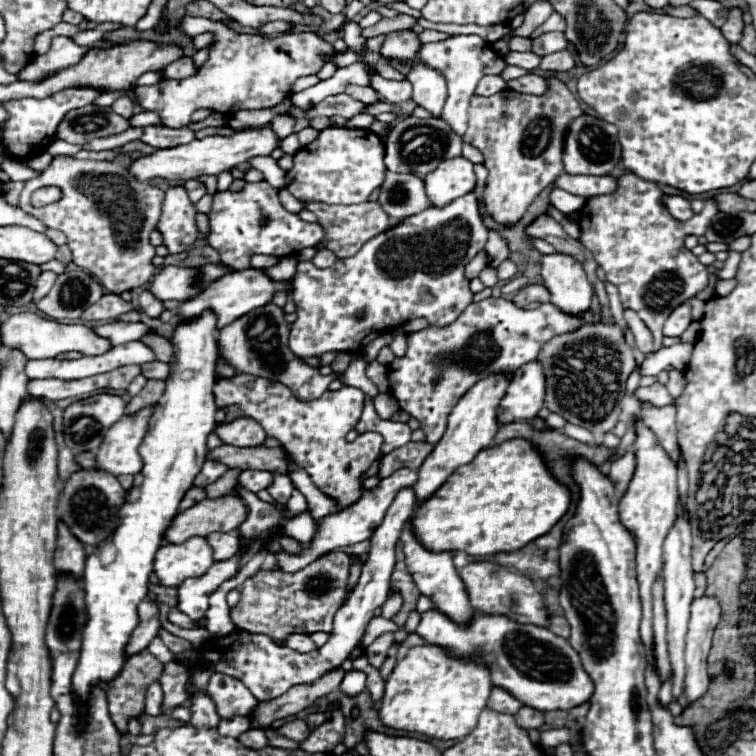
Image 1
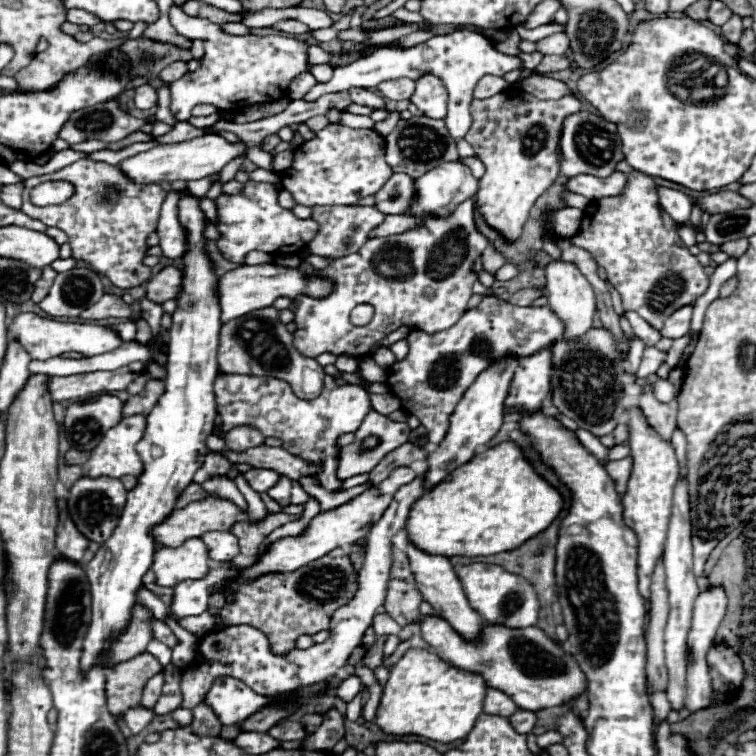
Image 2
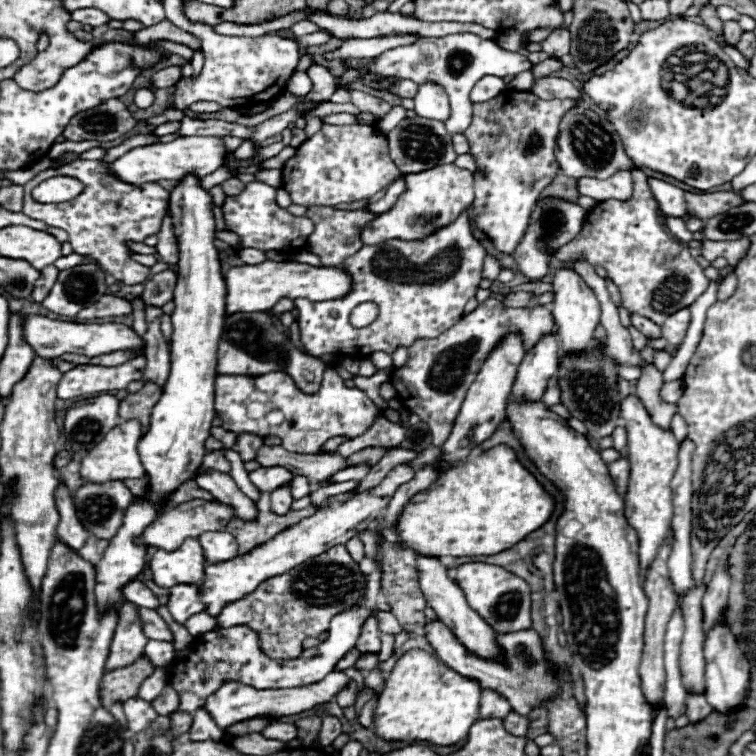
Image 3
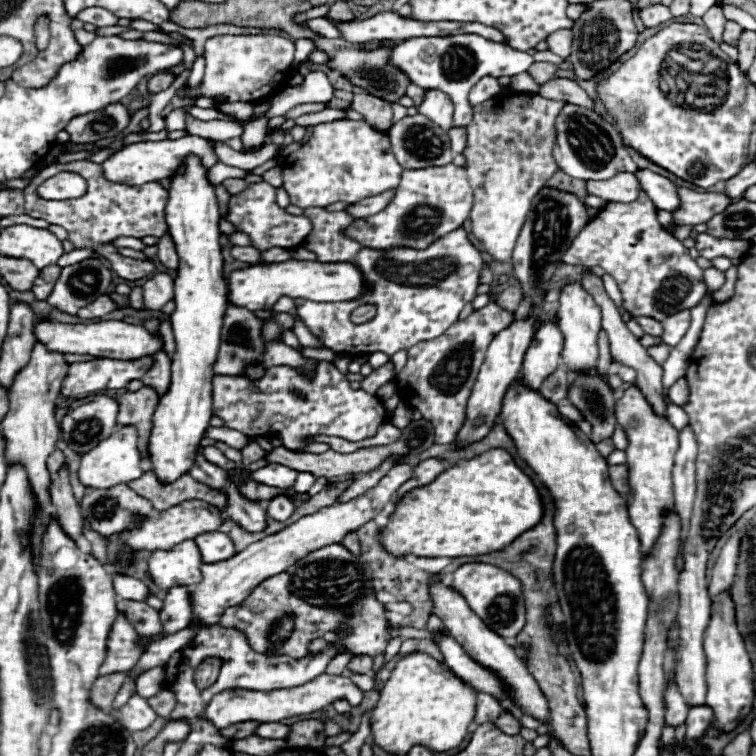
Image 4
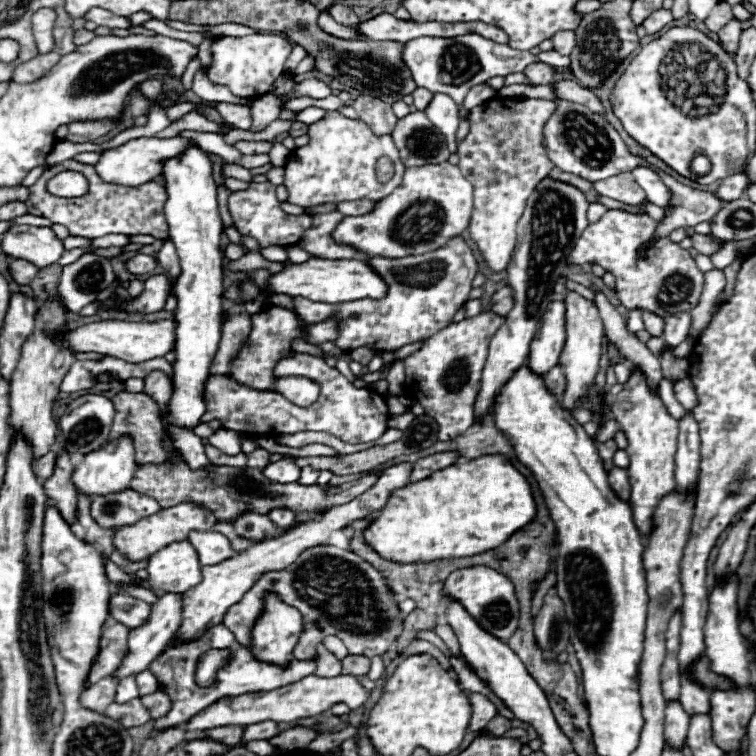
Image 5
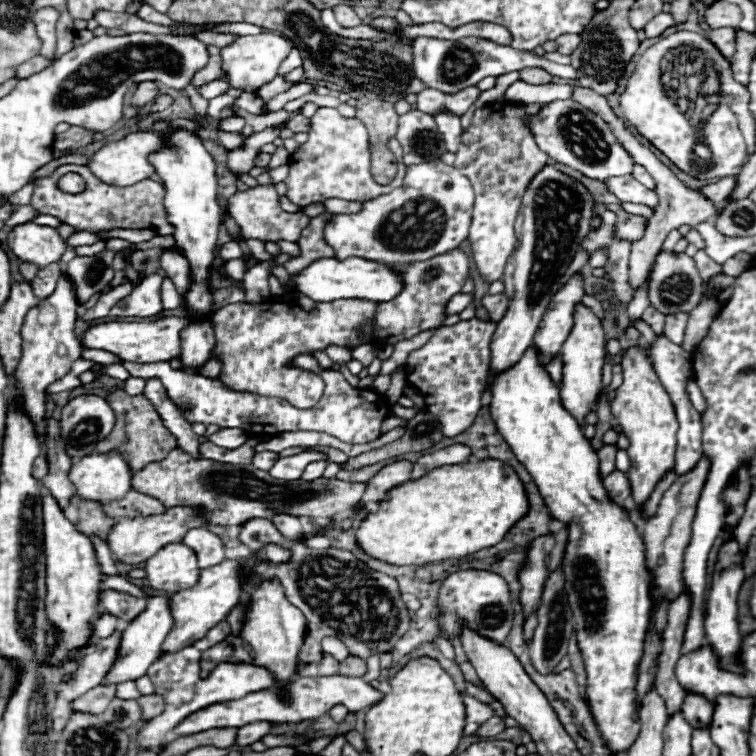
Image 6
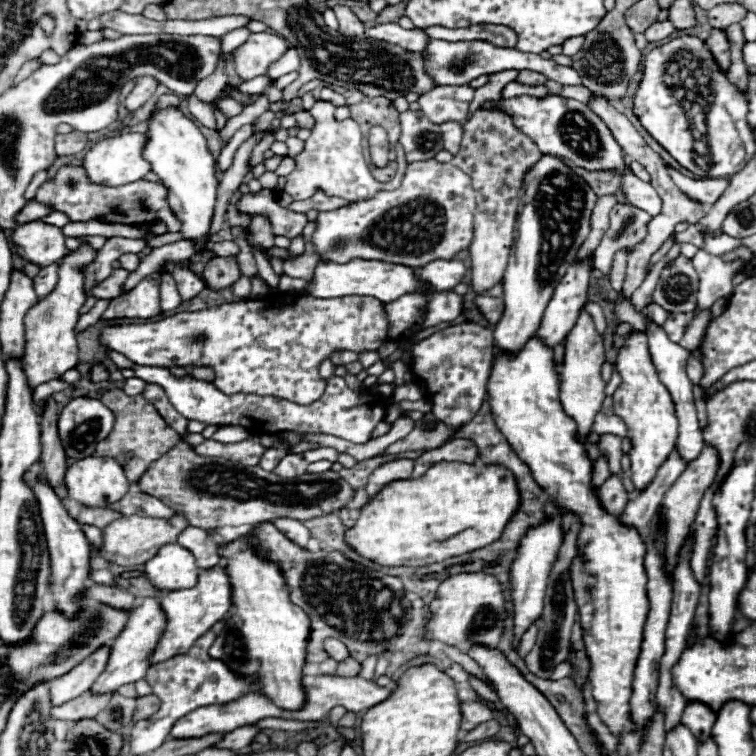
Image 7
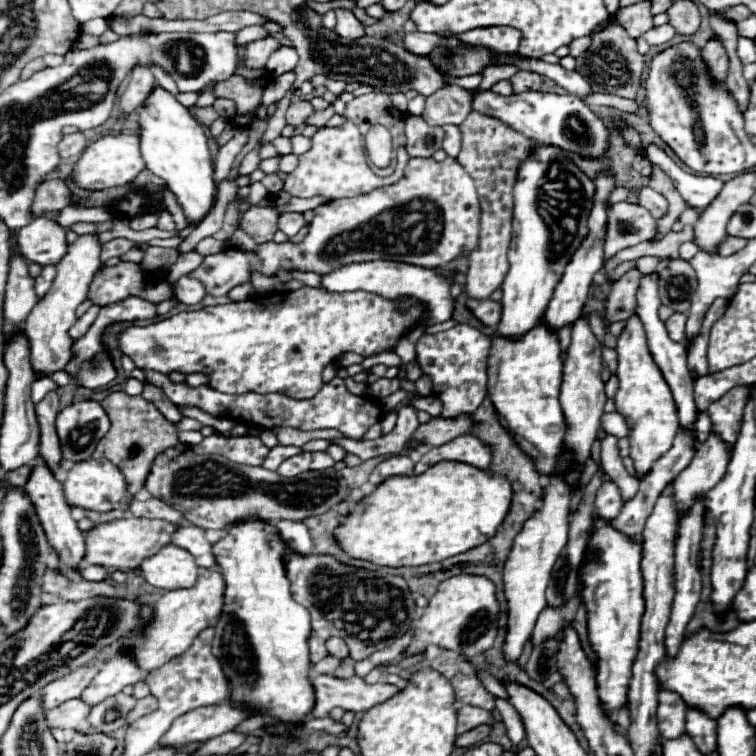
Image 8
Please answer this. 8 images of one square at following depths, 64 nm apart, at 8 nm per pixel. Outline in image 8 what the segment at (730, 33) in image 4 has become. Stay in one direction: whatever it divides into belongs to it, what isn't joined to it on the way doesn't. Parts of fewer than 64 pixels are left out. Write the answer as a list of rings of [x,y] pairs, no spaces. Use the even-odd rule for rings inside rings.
[[[712,36],[706,42],[706,46],[702,48],[702,56],[704,56],[704,60],[706,60],[712,76],[716,80],[724,80],[726,78],[726,72],[728,72],[730,60],[728,60],[728,54],[726,54],[726,48],[724,48],[722,40],[716,38],[716,36]]]

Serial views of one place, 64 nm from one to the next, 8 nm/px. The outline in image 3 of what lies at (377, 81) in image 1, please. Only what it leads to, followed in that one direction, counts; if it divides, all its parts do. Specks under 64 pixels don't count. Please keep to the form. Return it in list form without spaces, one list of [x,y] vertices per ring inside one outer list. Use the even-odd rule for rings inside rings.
[[[398,80],[394,84],[394,96],[398,98],[414,98],[418,92],[418,84],[410,82],[410,80]]]

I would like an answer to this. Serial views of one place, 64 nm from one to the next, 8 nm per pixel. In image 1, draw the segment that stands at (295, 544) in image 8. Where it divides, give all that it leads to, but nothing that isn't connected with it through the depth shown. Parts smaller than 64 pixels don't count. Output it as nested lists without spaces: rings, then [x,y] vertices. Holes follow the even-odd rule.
[[[274,472],[274,482],[270,484],[268,492],[270,492],[270,496],[272,496],[276,502],[284,504],[284,502],[288,502],[288,498],[292,496],[294,488],[296,488],[296,486],[292,484],[292,480],[290,480],[288,474],[278,474],[278,472]]]

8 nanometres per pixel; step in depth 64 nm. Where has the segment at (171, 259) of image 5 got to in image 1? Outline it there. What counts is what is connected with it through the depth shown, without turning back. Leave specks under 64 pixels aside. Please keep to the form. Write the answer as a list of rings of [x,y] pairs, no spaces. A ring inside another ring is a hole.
[[[174,186],[166,190],[162,218],[158,222],[158,232],[164,238],[164,246],[168,246],[170,254],[186,252],[198,238],[196,228],[196,208],[188,198],[184,186]]]

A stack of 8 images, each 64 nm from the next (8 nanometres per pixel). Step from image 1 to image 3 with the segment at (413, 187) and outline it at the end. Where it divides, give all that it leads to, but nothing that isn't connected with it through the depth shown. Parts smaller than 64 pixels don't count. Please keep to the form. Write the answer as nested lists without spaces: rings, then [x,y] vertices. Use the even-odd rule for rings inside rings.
[[[400,176],[400,178],[394,180],[390,186],[386,186],[382,192],[378,192],[378,194],[374,194],[374,196],[370,198],[368,210],[376,212],[376,214],[388,212],[390,208],[394,208],[396,200],[404,194],[404,190],[406,190],[406,178]]]

